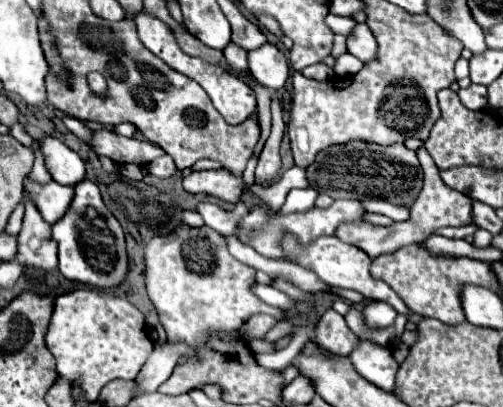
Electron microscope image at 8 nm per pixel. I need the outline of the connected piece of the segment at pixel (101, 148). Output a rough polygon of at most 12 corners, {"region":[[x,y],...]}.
{"region":[[95,130],[87,144],[117,166],[147,166],[165,154],[147,140]]}

